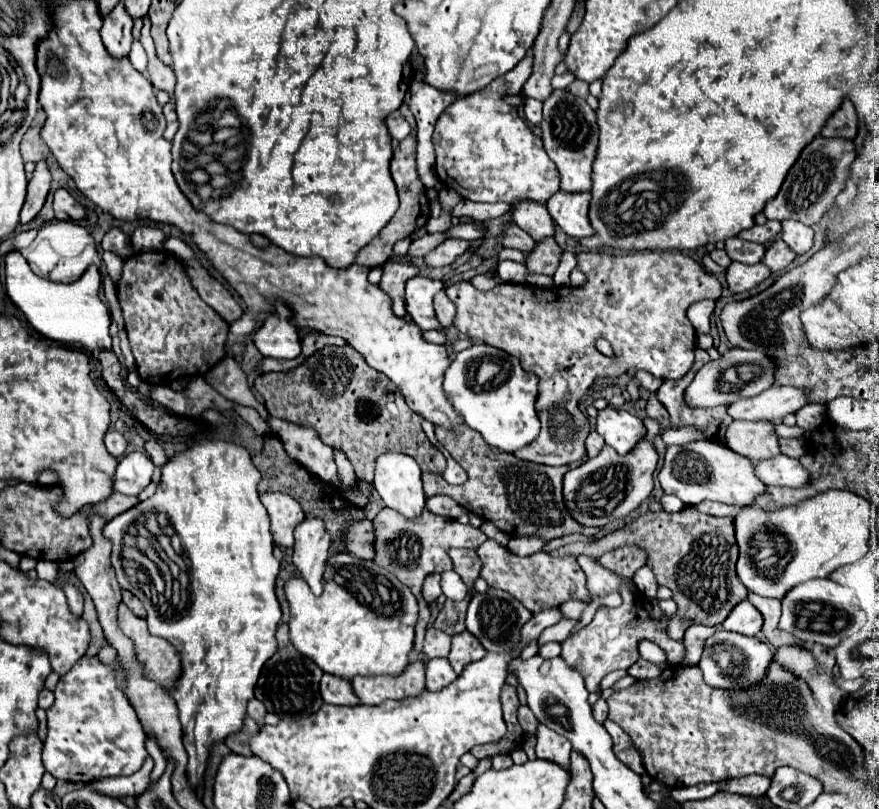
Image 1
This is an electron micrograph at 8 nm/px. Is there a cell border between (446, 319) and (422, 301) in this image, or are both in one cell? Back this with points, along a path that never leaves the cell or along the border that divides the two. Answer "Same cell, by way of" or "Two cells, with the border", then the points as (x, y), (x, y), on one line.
Two cells, with the border (443, 290), (439, 291), (434, 296), (433, 299), (433, 305), (436, 311), (436, 316), (438, 317), (440, 324), (442, 324), (443, 329)

